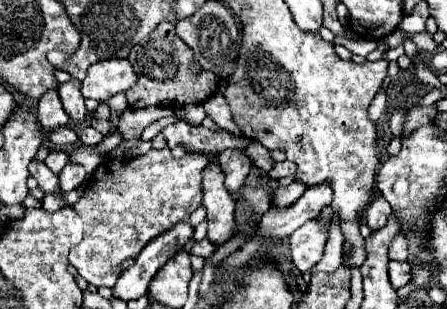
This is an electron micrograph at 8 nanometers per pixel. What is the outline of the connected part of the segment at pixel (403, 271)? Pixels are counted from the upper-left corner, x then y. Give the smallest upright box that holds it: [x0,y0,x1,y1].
[390,261,412,289]

